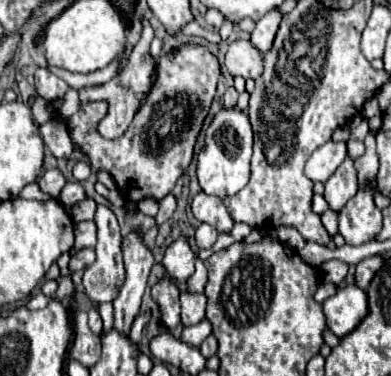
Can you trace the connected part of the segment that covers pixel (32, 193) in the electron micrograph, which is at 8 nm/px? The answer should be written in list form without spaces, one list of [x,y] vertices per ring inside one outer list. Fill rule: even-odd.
[[[28,184],[20,194],[18,194],[18,198],[34,198],[34,200],[48,200],[50,196],[48,194],[42,194],[40,190],[38,190],[38,186],[36,184]]]

